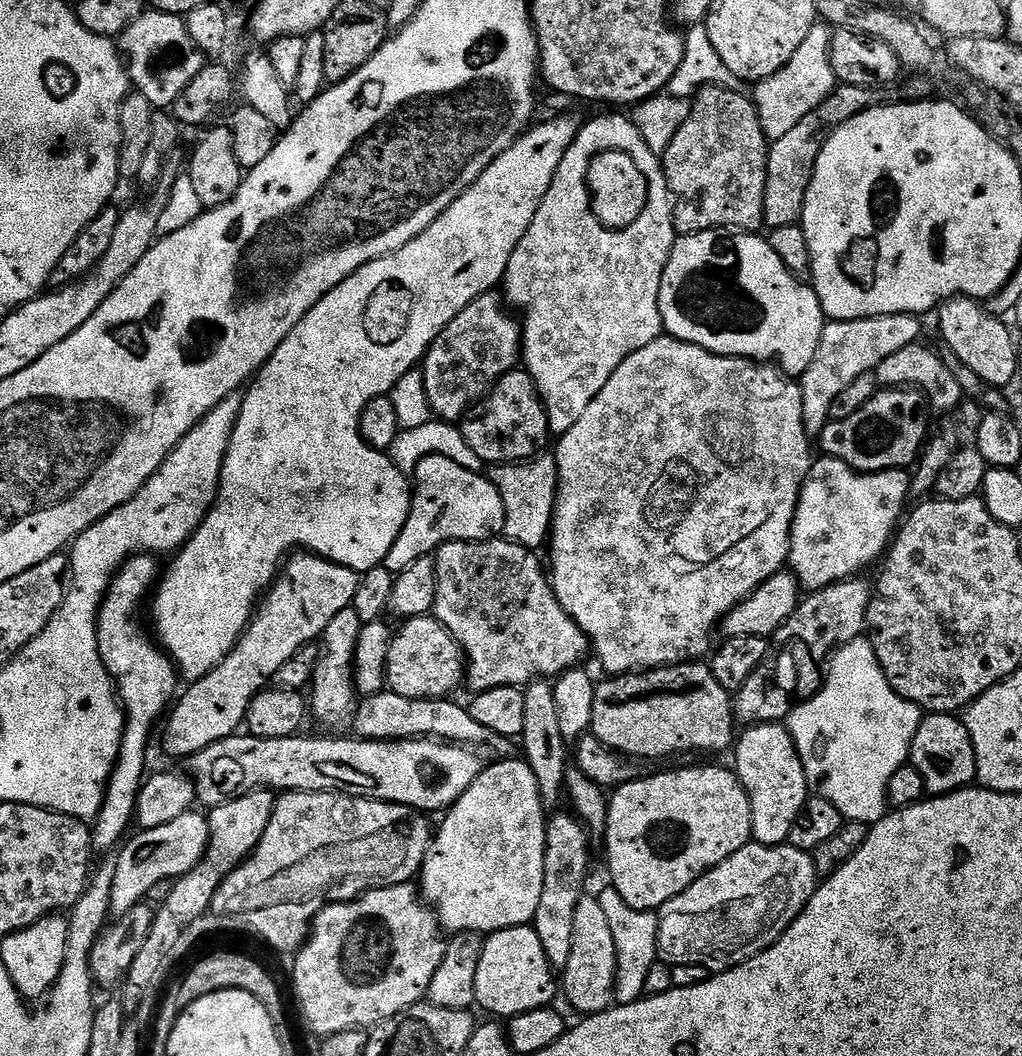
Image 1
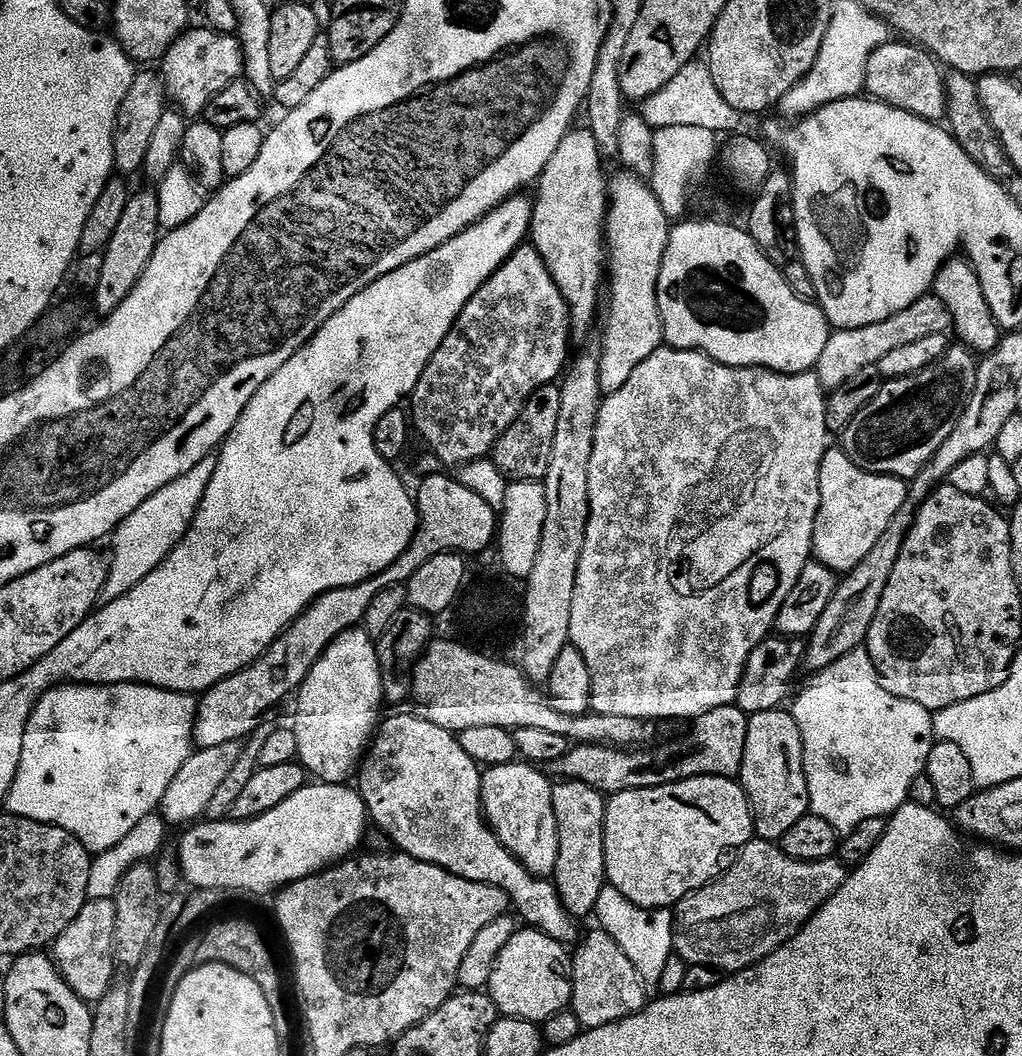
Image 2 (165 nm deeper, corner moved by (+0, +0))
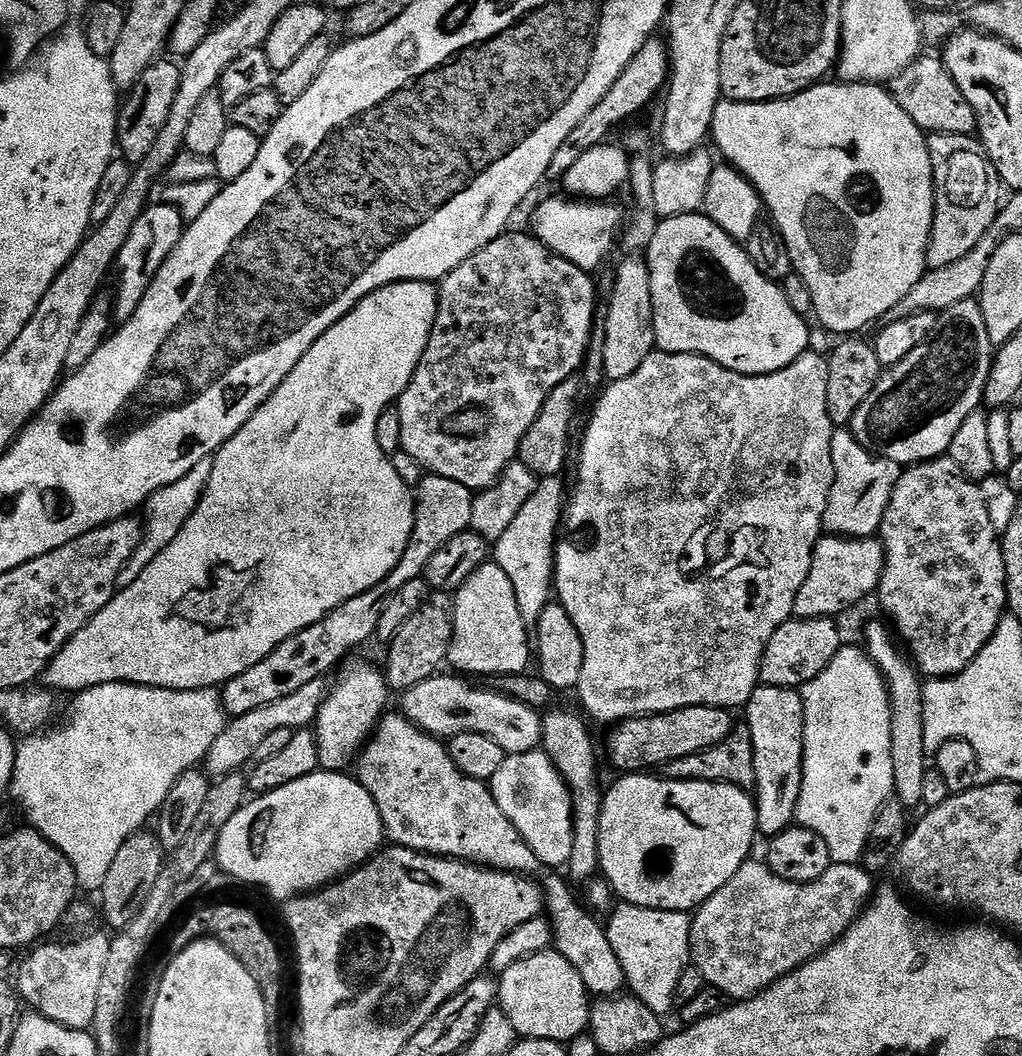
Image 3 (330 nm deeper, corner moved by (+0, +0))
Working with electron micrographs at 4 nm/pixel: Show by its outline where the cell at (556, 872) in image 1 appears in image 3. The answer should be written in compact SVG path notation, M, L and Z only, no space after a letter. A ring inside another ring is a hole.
M555 708L543 713L540 743L542 751L548 755L550 762L558 770L558 774L572 792L574 844L566 865L567 875L573 881L584 880L583 882L588 882L600 872L602 787L600 788L600 776L596 773L596 748L592 745L592 736L588 733L587 726L584 725L585 717L579 711L576 713L571 712L568 708Z

